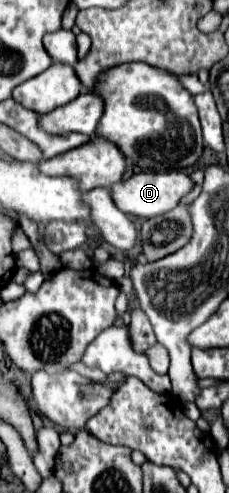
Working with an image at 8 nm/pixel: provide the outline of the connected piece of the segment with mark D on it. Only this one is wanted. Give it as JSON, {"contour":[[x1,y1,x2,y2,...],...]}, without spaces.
{"contour":[[144,171,136,173,126,181,118,181,108,187,114,205,124,211,126,215,132,217,142,217,150,219,156,215,164,215,166,211,172,211,172,207,178,205,178,201,192,189,192,179,186,173,180,171,166,171,166,173,154,173,154,171]]}

